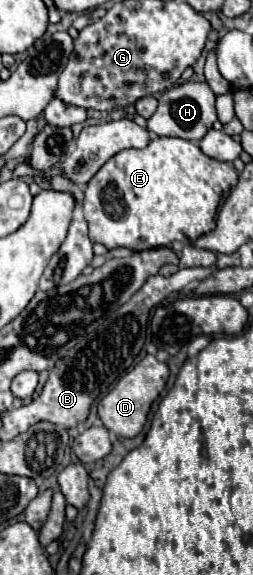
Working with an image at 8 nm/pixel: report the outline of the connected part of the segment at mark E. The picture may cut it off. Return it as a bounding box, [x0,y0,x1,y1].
[83,138,237,250]

